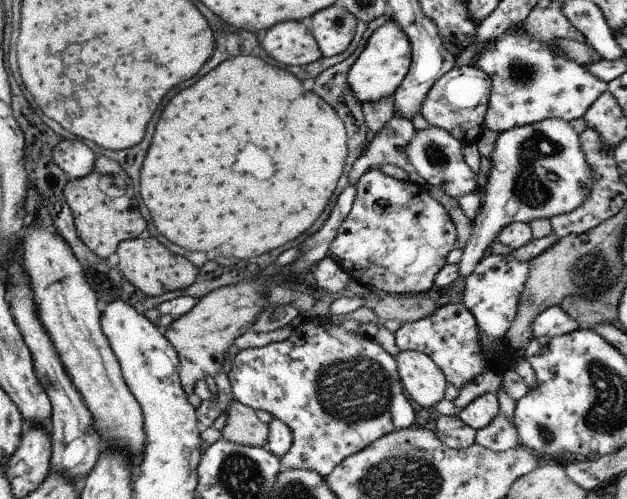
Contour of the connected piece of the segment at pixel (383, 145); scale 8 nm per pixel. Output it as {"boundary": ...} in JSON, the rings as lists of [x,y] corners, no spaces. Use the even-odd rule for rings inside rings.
{"boundary":[[[394,115],[379,133],[371,136],[363,155],[349,172],[348,183],[355,186],[358,178],[373,165],[397,165],[408,175],[417,175],[415,166],[408,158],[406,147],[416,134],[411,120]]]}

